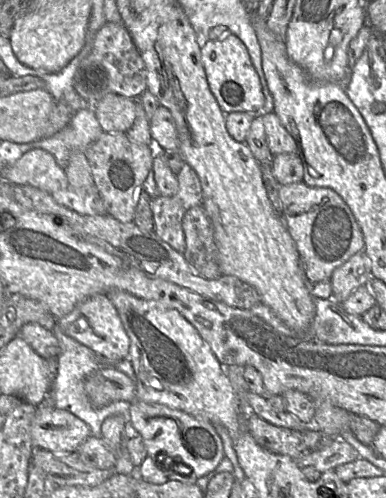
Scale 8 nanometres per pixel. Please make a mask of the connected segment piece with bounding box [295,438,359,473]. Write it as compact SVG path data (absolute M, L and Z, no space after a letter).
M335 438L327 446L295 460L299 469L311 466L323 473L355 461L358 457L358 453L350 444L340 438Z

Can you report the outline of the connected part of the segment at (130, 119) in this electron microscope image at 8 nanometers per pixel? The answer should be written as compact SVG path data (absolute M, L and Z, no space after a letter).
M109 93L92 106L102 130L106 133L126 133L136 119L135 100Z

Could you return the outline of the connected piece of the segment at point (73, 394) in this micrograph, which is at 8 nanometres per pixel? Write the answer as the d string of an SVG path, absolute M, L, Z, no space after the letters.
M58 323L55 324L52 332L56 336L59 346L60 355L58 356L58 367L56 377L51 387L51 403L57 408L67 410L82 420L91 430L91 434L95 437L101 437L101 425L103 421L112 415L127 416L130 402L117 401L100 409L94 408L88 400L84 390L84 380L92 372L98 370L102 366L115 365L121 372L125 373L132 381L135 382L135 374L131 361L126 358L115 364L106 363L99 358L92 350L81 345L76 340L67 336L60 328Z

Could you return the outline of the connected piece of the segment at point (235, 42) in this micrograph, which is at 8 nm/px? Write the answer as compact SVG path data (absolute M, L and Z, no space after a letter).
M229 34L222 39L209 40L201 48L201 60L209 88L225 115L232 112L257 115L263 111L265 97L261 81L246 46L237 36Z

